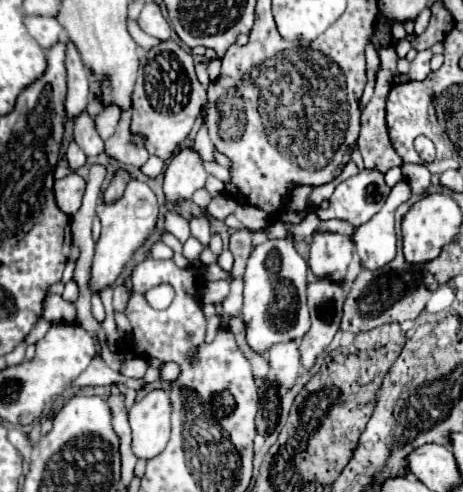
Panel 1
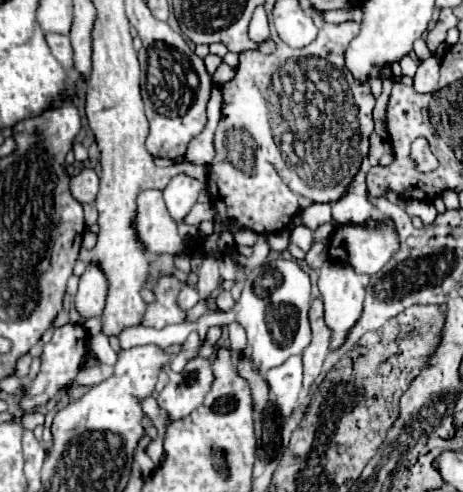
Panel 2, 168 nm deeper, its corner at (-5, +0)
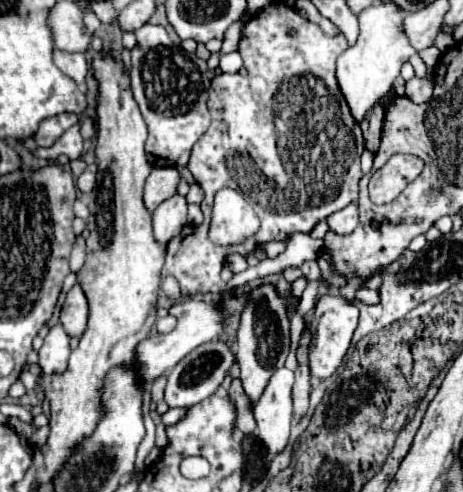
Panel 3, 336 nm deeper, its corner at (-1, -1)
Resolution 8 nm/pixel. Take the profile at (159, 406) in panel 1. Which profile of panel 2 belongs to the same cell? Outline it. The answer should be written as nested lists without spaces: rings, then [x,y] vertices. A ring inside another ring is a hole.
[[[195,356],[187,362],[181,374],[169,374],[169,382],[157,396],[157,402],[169,412],[171,420],[179,420],[201,406],[211,384],[213,360]]]

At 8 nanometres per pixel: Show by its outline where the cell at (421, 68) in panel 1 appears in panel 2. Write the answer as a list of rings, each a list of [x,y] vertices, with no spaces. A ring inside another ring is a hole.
[[[435,56],[427,58],[421,62],[415,78],[413,78],[413,88],[421,94],[427,94],[427,92],[433,92],[437,90],[437,80],[439,80],[439,60]]]

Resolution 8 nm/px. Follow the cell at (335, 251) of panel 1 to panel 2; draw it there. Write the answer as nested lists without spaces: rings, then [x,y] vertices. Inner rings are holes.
[[[325,260],[323,268],[319,270],[319,292],[321,292],[321,300],[325,304],[325,324],[331,330],[331,350],[337,350],[345,342],[349,330],[361,318],[367,284],[369,284],[369,276],[363,276],[363,274],[359,276],[341,262]]]

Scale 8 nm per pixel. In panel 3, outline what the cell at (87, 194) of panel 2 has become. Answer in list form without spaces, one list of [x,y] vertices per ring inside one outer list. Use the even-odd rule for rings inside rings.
[[[87,165],[87,169],[79,175],[77,187],[81,193],[89,193],[95,187],[95,173],[97,173],[97,165]]]

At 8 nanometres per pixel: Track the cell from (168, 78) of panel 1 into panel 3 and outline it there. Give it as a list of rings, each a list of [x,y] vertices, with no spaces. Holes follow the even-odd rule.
[[[145,23],[135,31],[137,45],[131,49],[131,89],[141,115],[149,127],[149,139],[145,143],[147,159],[153,167],[185,167],[197,139],[209,129],[211,117],[207,111],[207,91],[211,85],[211,73],[207,63],[195,53],[187,53],[171,41],[165,27]]]

